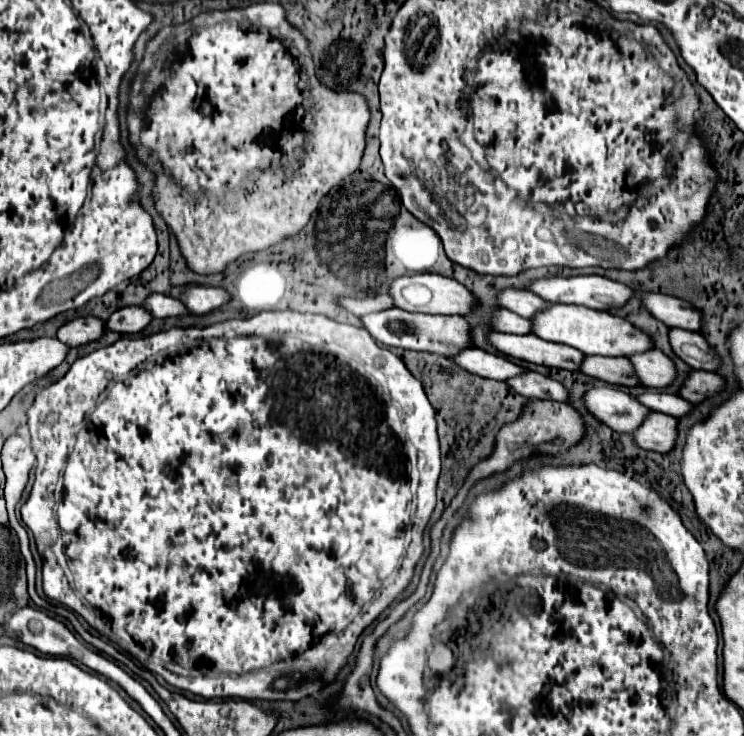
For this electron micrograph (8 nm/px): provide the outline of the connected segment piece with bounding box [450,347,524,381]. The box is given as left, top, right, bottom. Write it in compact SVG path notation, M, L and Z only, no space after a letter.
M478 347L464 349L464 351L460 351L460 355L452 355L450 361L458 363L458 367L462 367L474 375L480 375L486 379L496 379L496 381L504 381L504 379L514 377L524 371L524 367L514 365L506 357L482 351Z

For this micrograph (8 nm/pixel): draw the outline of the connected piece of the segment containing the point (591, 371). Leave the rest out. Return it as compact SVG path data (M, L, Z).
M598 355L584 357L578 369L584 375L596 377L596 379L612 383L612 385L628 385L628 387L640 385L634 375L634 369L626 357L598 357Z

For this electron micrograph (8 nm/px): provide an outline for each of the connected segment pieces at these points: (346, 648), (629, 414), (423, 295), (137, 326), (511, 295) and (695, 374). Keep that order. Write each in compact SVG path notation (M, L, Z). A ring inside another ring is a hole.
M290 309L264 311L264 313L258 313L258 315L250 317L250 319L230 319L230 321L214 323L210 327L186 327L186 329L174 327L170 331L160 331L160 333L154 333L154 335L142 337L142 339L120 339L120 341L116 341L116 343L112 343L108 347L96 349L96 351L80 357L60 381L56 381L50 387L42 389L36 395L32 407L28 409L28 427L30 427L32 449L36 453L38 465L36 465L36 481L32 485L30 497L22 505L20 511L22 511L22 521L32 531L36 547L38 547L38 553L42 555L42 561L44 561L42 563L42 581L46 585L46 597L50 597L50 599L70 607L72 611L80 613L80 616L85 621L88 621L90 627L94 627L100 635L104 635L110 641L114 641L116 645L120 645L124 651L128 651L132 657L136 657L146 669L150 669L152 673L164 677L166 683L170 683L172 687L178 687L182 691L190 691L190 693L200 695L204 699L222 697L246 700L264 699L264 701L274 701L274 699L298 701L298 699L302 699L306 695L312 695L322 685L328 685L330 681L334 681L338 671L346 663L346 657L352 653L358 635L408 585L408 581L412 577L412 569L414 569L416 561L422 555L422 533L424 533L424 527L426 527L426 523L430 519L430 513L432 513L432 509L436 505L436 483L438 483L438 475L440 475L440 445L438 445L438 433L436 433L434 407L428 403L422 383L406 369L406 365L390 349L378 346L378 343L372 339L372 335L366 329L332 321L332 319L328 319L328 317L320 315L320 313L300 313L300 311L290 311ZM400 443L404 451L418 451L420 481L418 481L418 491L414 493L414 499L412 499L412 493L410 493L410 481L404 477L404 471L402 471L402 465L398 463L398 459L392 453L382 453L382 447L400 445ZM56 500L58 500L57 509L56 513L54 513ZM50 517L54 519L52 521L54 525L48 525Z
M594 387L586 391L584 405L596 421L620 433L634 431L650 411L628 393L614 387Z
M418 273L410 277L398 277L392 281L388 295L394 301L394 307L412 311L412 313L440 313L440 315L466 315L474 305L472 293L454 279L434 275L434 273Z
M124 307L124 309L114 311L108 317L106 327L110 331L118 331L118 333L138 333L150 321L152 321L152 315L148 315L148 311L144 307Z
M504 289L496 293L496 301L500 307L506 307L520 317L530 317L534 315L536 309L542 309L544 305L548 305L548 301L542 301L538 295L526 289Z
M690 371L684 385L680 387L678 395L688 399L690 403L704 401L706 397L718 393L722 389L722 379L710 371Z

